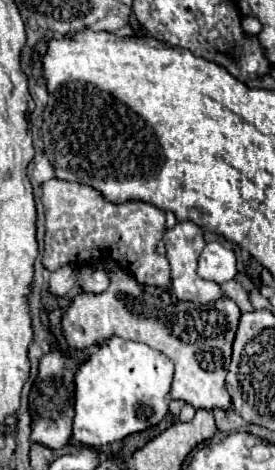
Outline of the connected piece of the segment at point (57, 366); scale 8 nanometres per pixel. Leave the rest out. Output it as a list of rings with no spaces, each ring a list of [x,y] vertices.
[[[48,352],[38,364],[38,376],[30,390],[30,414],[32,414],[32,434],[30,440],[52,450],[62,448],[72,438],[72,418],[74,418],[74,372],[78,360],[66,358],[60,352]]]

